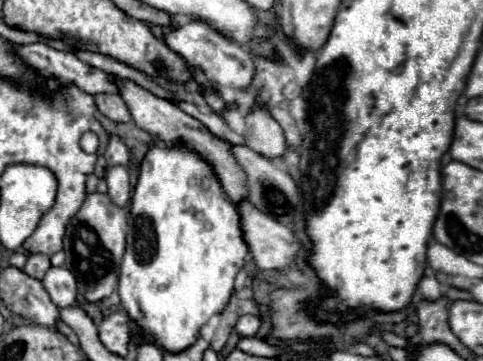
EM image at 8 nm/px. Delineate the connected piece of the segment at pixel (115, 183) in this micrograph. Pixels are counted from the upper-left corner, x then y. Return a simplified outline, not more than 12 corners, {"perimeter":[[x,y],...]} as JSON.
{"perimeter":[[124,166],[106,172],[108,198],[126,208],[130,202],[130,180]]}

